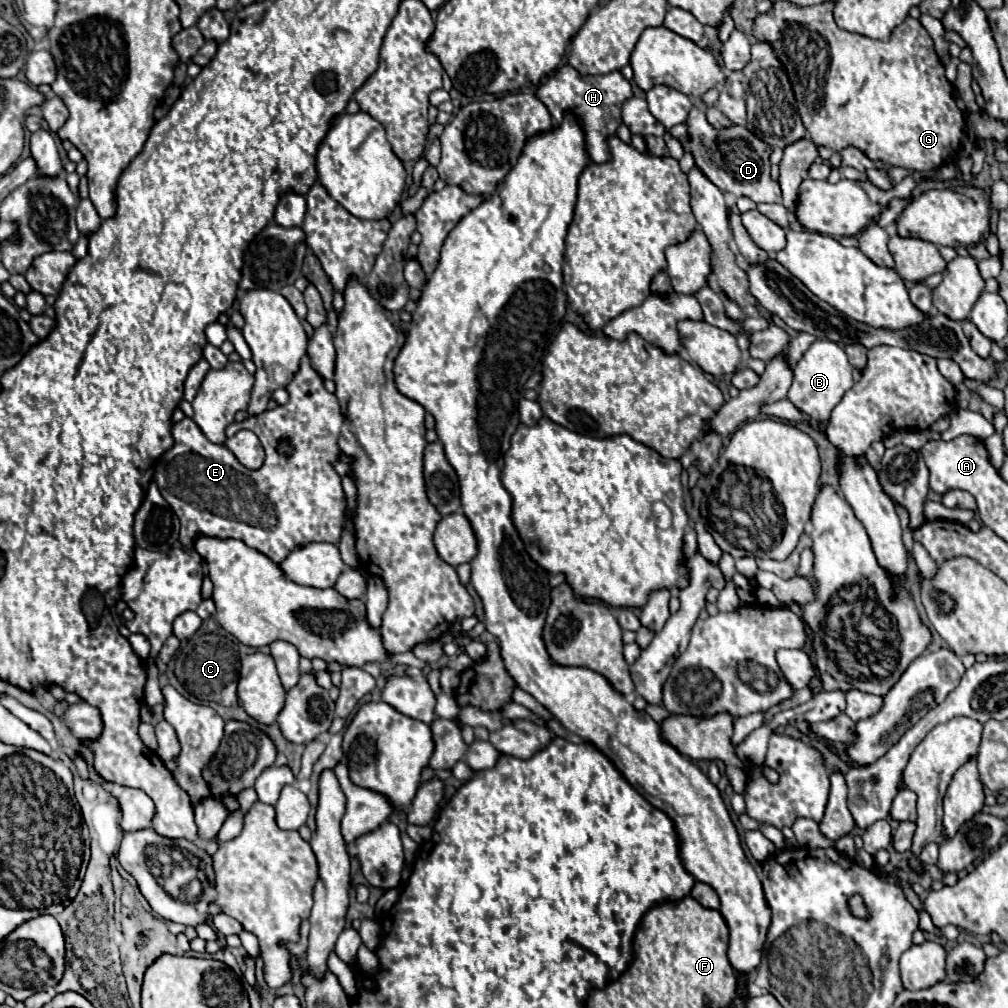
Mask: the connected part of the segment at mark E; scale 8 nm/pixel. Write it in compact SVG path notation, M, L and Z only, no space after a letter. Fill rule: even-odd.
M306 355L302 357L300 369L286 389L290 393L290 401L286 405L280 405L272 411L264 411L260 415L252 415L240 423L232 423L226 429L228 437L232 437L240 429L250 429L258 435L266 457L262 467L256 471L246 469L228 447L208 441L208 437L190 417L184 417L182 421L174 423L172 427L174 445L156 461L154 479L160 487L162 497L168 501L168 505L174 509L174 513L180 519L182 525L180 543L186 549L192 547L192 541L198 533L222 539L234 537L244 541L248 547L254 547L260 553L268 555L274 563L280 563L294 549L314 541L326 541L338 545L346 523L346 499L342 491L342 479L336 473L334 463L340 459L340 449L336 441L340 437L344 415L340 411L336 395L324 389L324 379L312 369L310 359ZM282 437L290 439L294 445L294 453L288 457L276 451L278 441Z

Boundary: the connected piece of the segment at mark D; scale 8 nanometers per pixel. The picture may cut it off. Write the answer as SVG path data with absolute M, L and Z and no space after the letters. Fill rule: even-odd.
M692 107L686 119L688 131L686 137L680 139L684 151L694 155L696 167L722 191L734 193L736 197L750 197L756 203L782 203L780 185L770 177L770 153L772 147L756 137L752 131L742 125L730 125L722 129L714 129L708 125L702 109ZM726 161L726 169L724 169Z

